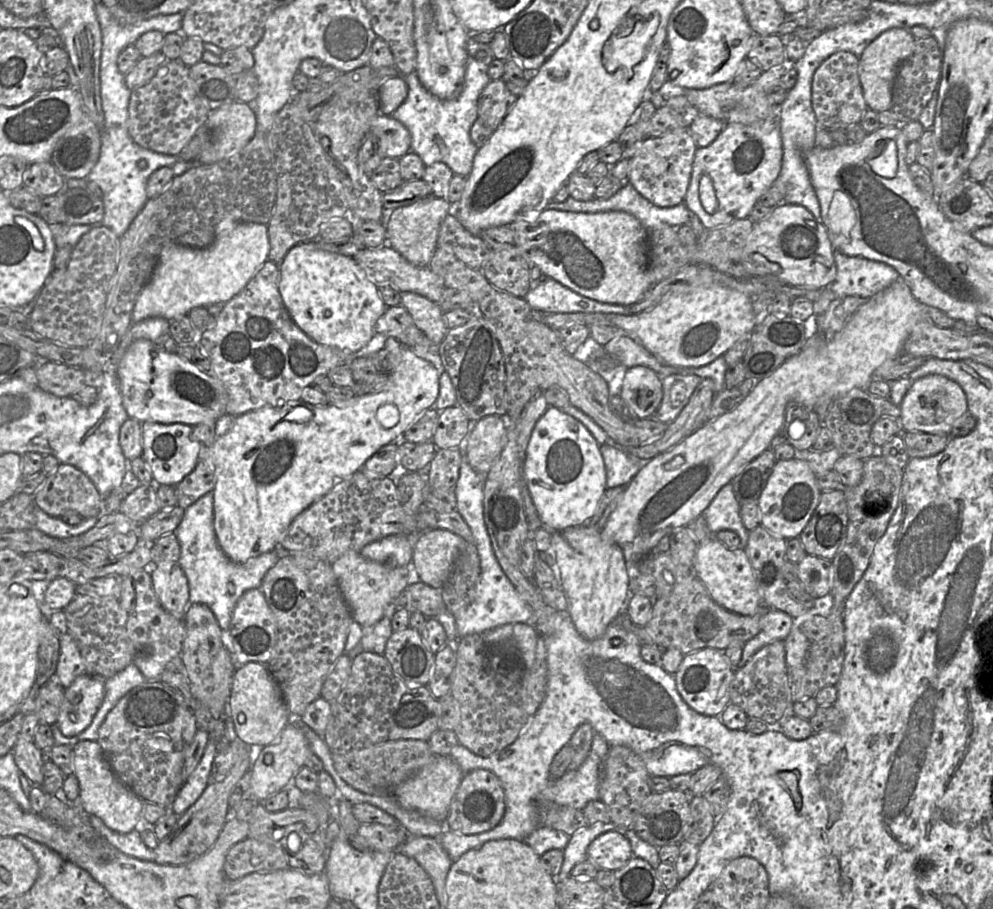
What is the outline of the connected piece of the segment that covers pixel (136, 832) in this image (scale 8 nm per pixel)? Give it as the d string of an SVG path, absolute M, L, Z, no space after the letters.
M90 815L90 823L109 844L122 853L140 860L154 860L154 850L147 847L141 837L141 826L133 829L129 833L122 834L108 828L104 822L95 815Z

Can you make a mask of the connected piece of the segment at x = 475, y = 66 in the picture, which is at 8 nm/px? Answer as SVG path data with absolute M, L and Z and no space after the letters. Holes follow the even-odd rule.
M470 34L467 40L469 59L466 64L464 85L455 99L442 100L427 91L415 72L402 76L408 87L406 100L392 113L391 117L402 123L411 135L411 151L415 152L425 166L434 162L448 165L454 174L468 176L472 170L473 160L478 147L472 142L470 130L478 118L478 100L483 89L490 82L488 66L494 54L489 44L479 43ZM478 51L485 51L487 57L483 62L474 58Z

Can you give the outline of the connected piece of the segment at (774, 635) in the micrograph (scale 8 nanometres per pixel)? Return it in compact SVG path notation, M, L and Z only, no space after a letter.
M769 609L760 613L759 633L743 645L738 668L743 667L763 646L777 640L784 641L794 625L794 619L785 612Z

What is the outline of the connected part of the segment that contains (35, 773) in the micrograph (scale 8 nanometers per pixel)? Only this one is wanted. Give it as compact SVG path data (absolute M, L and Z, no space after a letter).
M19 736L11 752L20 772L32 783L41 786L44 762L42 751L35 745L34 741L28 741Z

